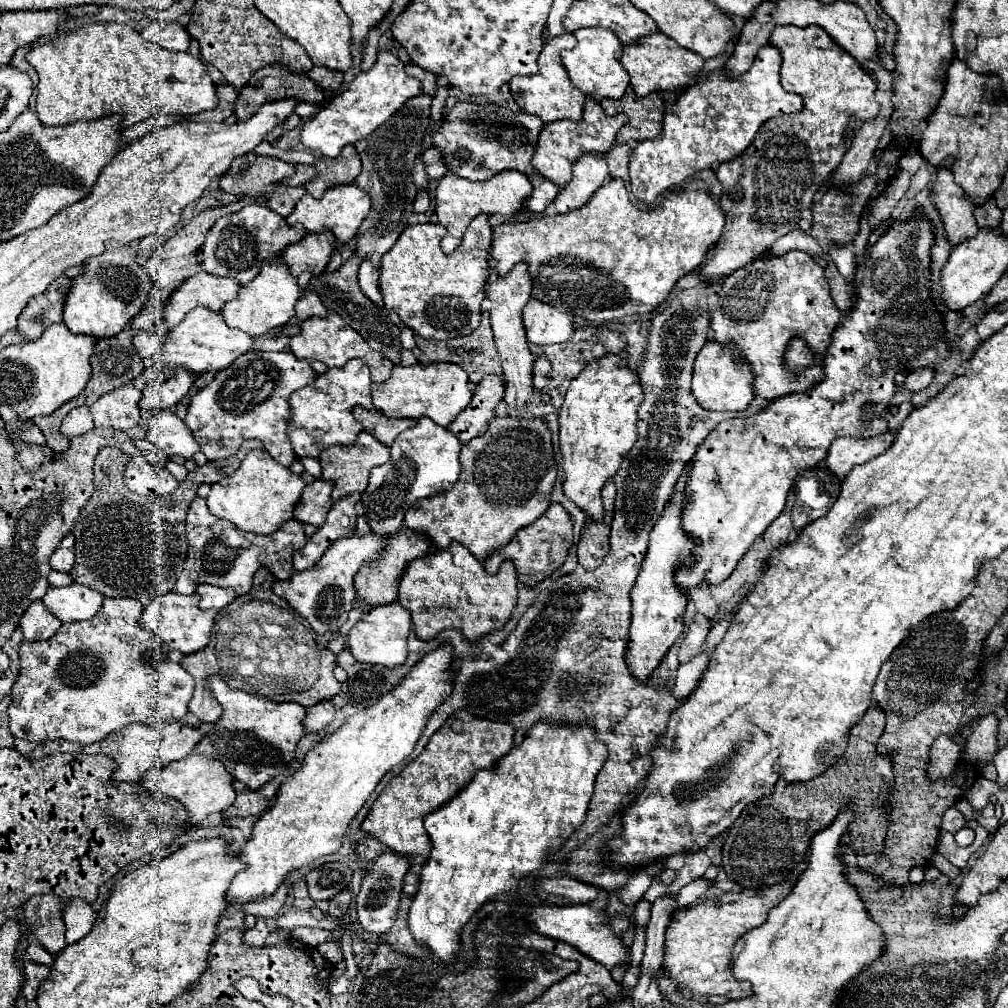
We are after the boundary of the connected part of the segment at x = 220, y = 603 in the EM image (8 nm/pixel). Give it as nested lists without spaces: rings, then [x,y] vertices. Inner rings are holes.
[[[198,585],[196,589],[200,593],[200,609],[224,609],[228,603],[236,599],[234,589],[226,587],[214,587],[214,585]]]

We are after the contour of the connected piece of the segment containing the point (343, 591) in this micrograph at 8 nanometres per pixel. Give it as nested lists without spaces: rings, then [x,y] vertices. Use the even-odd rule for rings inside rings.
[[[356,533],[350,537],[342,537],[326,549],[326,553],[316,561],[316,565],[312,565],[308,571],[294,571],[284,581],[276,581],[272,585],[272,591],[278,597],[286,599],[288,605],[298,615],[302,615],[312,627],[312,631],[316,631],[318,635],[338,633],[340,627],[346,623],[348,613],[352,609],[352,601],[356,597],[354,575],[358,573],[360,565],[364,565],[364,561],[370,561],[380,555],[386,539],[388,537],[378,537],[372,533],[364,537],[358,537]]]

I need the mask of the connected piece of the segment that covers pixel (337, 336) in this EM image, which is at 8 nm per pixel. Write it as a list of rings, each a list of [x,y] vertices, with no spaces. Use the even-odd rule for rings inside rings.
[[[328,313],[326,317],[310,317],[300,325],[300,329],[302,331],[290,339],[290,351],[298,359],[316,359],[316,361],[326,363],[328,367],[342,367],[352,357],[358,357],[370,367],[370,375],[374,383],[384,383],[390,377],[392,363],[386,361],[378,351],[370,349],[366,341],[362,339],[362,335],[350,329],[350,325],[346,325],[342,317],[338,317],[338,313]]]

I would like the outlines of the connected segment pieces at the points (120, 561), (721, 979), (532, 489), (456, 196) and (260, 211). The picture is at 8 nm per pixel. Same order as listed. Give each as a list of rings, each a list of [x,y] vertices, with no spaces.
[[[114,447],[102,449],[94,465],[94,493],[82,507],[72,529],[76,537],[76,563],[70,577],[76,583],[102,593],[104,597],[150,599],[172,591],[188,551],[184,519],[190,501],[196,497],[196,489],[202,483],[216,483],[228,477],[240,465],[244,455],[246,453],[238,453],[224,461],[208,461],[202,467],[196,465],[188,471],[186,479],[174,493],[150,499],[126,489],[126,453]]]
[[[784,881],[776,887],[764,887],[760,891],[742,889],[738,893],[722,893],[720,897],[708,899],[696,907],[682,909],[674,913],[670,927],[666,929],[664,943],[664,967],[670,971],[678,987],[686,987],[700,997],[726,995],[730,999],[750,997],[752,985],[748,981],[736,981],[730,969],[732,949],[738,937],[748,929],[762,925],[768,917],[768,911],[776,907],[790,891],[794,883]]]
[[[494,417],[488,423],[486,433],[468,441],[460,453],[462,473],[452,489],[446,493],[438,493],[434,497],[426,497],[422,501],[414,501],[406,511],[404,527],[412,531],[428,533],[432,543],[442,549],[448,547],[454,539],[468,547],[478,561],[484,561],[490,551],[506,545],[514,533],[522,527],[534,523],[550,505],[550,493],[558,475],[558,465],[554,459],[552,449],[552,433],[548,425],[534,417],[534,419],[520,419],[520,417]]]
[[[502,171],[486,181],[468,181],[456,173],[446,173],[438,181],[436,199],[434,199],[434,213],[438,217],[438,223],[448,229],[448,235],[442,239],[442,251],[452,253],[460,245],[468,221],[472,221],[478,213],[486,213],[486,215],[500,213],[506,217],[514,217],[520,211],[522,201],[530,197],[530,193],[532,193],[532,183],[520,171]]]
[[[248,205],[238,213],[220,217],[210,229],[206,243],[202,245],[202,265],[206,273],[234,277],[240,285],[248,285],[258,273],[264,259],[276,257],[288,245],[300,241],[306,235],[302,225],[288,225],[284,217],[278,217],[266,205]]]

